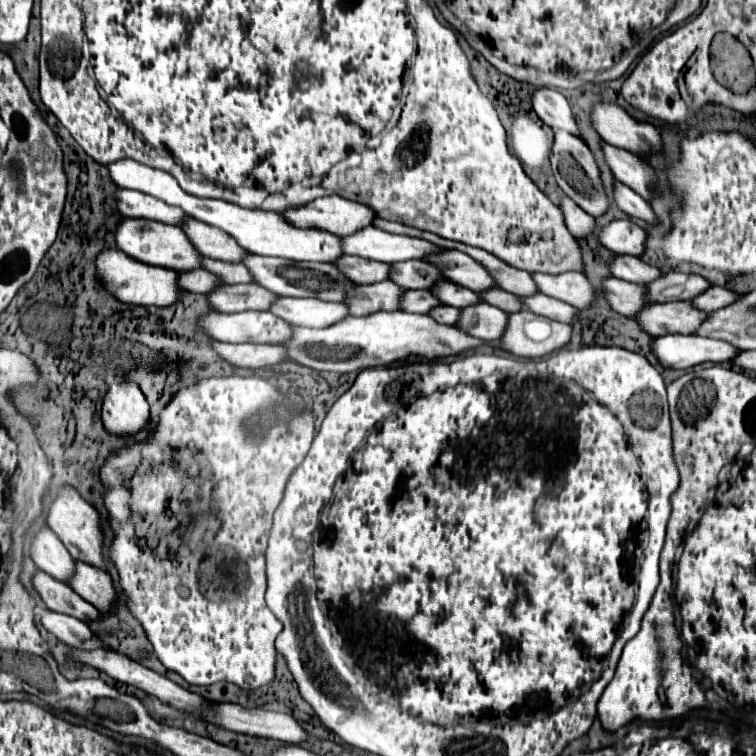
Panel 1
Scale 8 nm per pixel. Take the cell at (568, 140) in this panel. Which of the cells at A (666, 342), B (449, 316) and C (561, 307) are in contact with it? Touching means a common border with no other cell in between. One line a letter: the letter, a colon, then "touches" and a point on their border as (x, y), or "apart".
A: apart
B: apart
C: apart

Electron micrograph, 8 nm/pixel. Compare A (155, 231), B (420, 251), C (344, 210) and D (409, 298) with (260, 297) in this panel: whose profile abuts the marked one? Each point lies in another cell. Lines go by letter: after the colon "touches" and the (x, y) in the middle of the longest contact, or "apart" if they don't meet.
A: apart
B: apart
C: apart
D: apart

